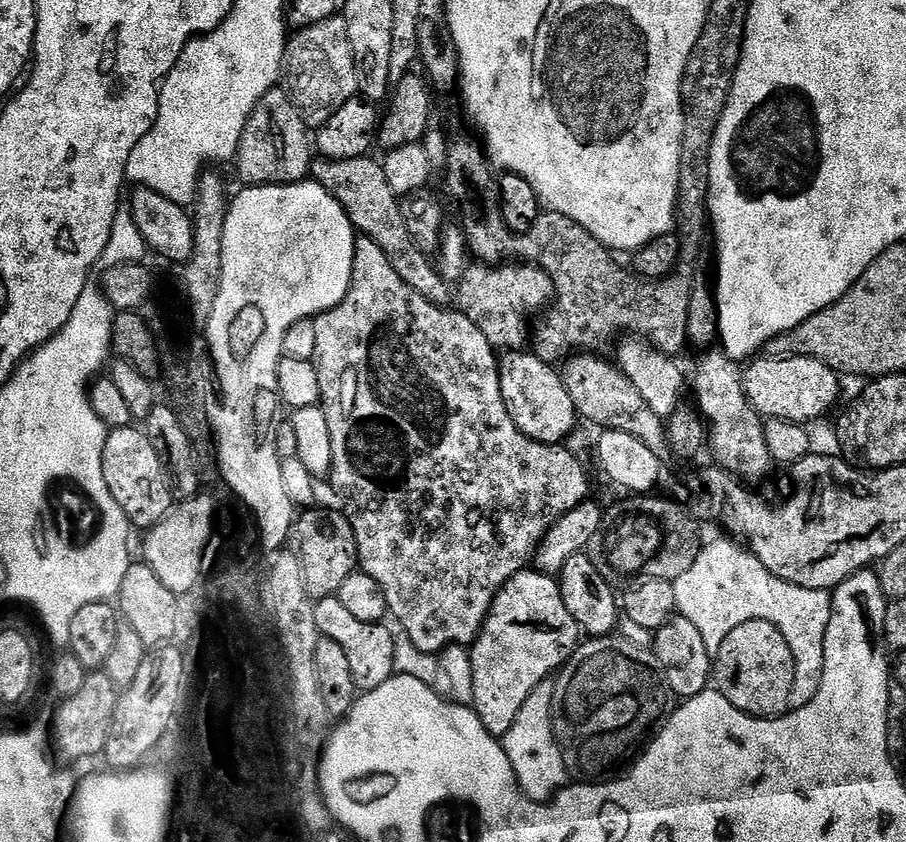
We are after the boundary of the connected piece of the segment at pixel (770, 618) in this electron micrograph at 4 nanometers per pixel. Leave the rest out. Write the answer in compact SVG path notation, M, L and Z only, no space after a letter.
M716 540L713 544L703 545L690 570L675 580L675 611L698 626L702 640L713 654L720 649L722 642L726 642L726 634L742 626L744 620L765 620L773 624L786 638L794 658L796 673L792 704L799 706L810 702L824 673L824 647L826 628L830 626L832 613L832 592L786 582L766 570L766 566L762 566L762 562L758 562L758 558L747 547L728 540Z

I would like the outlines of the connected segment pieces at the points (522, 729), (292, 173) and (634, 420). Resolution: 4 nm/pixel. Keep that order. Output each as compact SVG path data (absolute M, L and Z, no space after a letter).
M555 683L539 684L522 702L522 710L518 710L518 718L510 726L510 730L502 738L506 754L510 758L510 766L516 775L519 791L529 800L547 802L560 795L570 784L570 773L564 761L564 752L556 740L556 731L552 725L552 699Z
M284 90L267 92L258 102L258 106L250 114L246 122L246 130L242 130L240 145L234 157L234 165L240 171L243 183L248 186L262 184L299 184L309 179L314 159L314 140L310 129L300 117L300 111L292 103L292 97Z
M572 354L563 361L564 385L574 402L576 415L581 421L597 424L597 429L625 432L638 438L650 451L661 458L670 452L668 429L665 421L650 410L639 393L638 387L627 374L610 359L603 360L592 354Z

